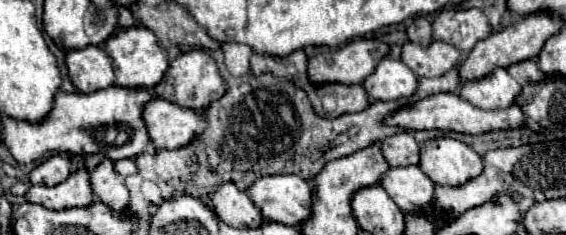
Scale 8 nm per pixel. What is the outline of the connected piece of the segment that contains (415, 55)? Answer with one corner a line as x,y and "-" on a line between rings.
432,41
430,47
422,49
416,43
406,43
402,47
402,61
418,75
418,77
440,77
450,71
462,53
444,41

